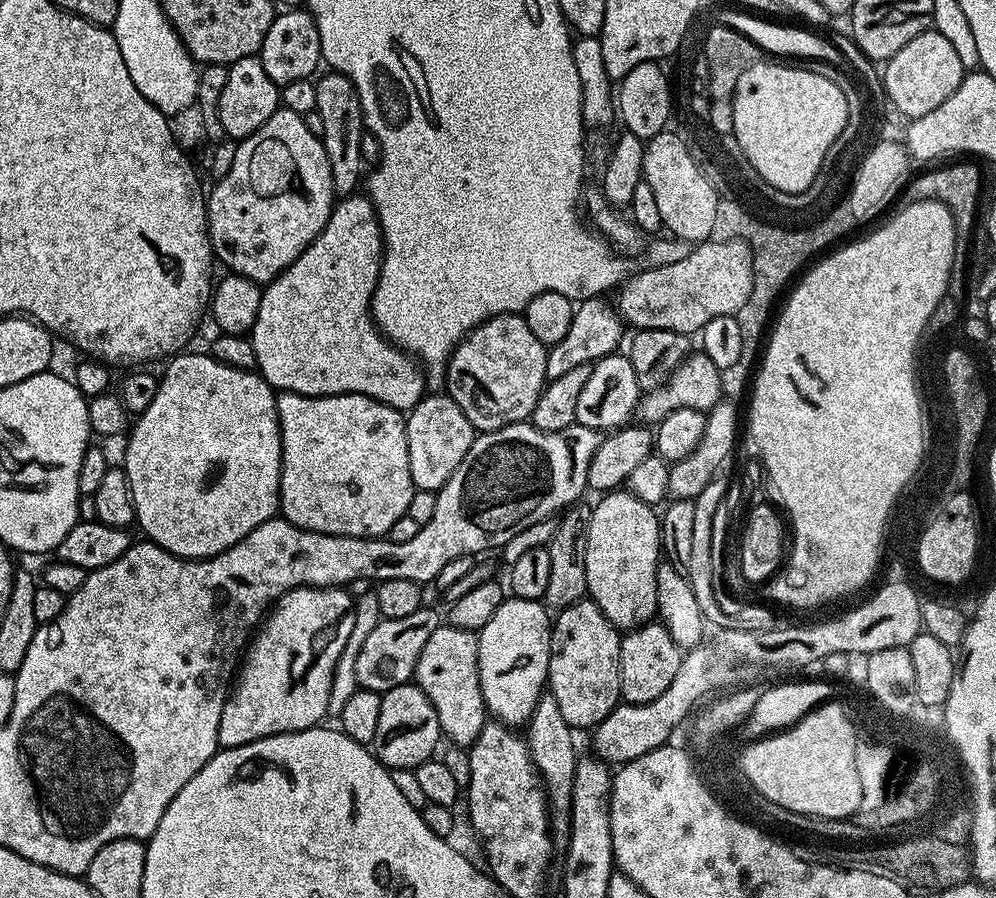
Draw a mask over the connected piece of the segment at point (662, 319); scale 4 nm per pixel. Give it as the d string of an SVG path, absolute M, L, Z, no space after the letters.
M742 240L697 243L685 260L651 266L645 272L629 275L619 285L620 297L614 307L623 323L632 330L674 330L699 333L710 318L735 316L750 297L752 249Z

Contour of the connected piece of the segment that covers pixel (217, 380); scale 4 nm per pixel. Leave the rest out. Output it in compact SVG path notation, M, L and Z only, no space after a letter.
M177 354L167 361L168 369L164 377L159 377L156 393L146 406L146 410L135 417L130 431L127 433L128 445L124 448L122 467L130 482L130 494L136 511L135 523L145 532L147 539L159 548L165 548L170 554L181 556L183 560L205 560L211 556L230 550L250 530L262 526L262 522L273 519L280 507L280 467L282 466L282 438L280 437L280 419L276 409L277 393L272 385L264 381L259 371L238 370L234 366L226 366L213 356L204 354Z

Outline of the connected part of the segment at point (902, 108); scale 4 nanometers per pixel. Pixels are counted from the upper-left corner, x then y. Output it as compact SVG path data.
M929 30L918 34L918 38L910 38L910 42L906 42L906 46L902 46L902 50L883 65L884 95L887 103L891 107L893 104L907 118L925 116L930 114L930 110L942 106L942 102L958 90L965 74L966 69L950 41L942 38L942 34Z

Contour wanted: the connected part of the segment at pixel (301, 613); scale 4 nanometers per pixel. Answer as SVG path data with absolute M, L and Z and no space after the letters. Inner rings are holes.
M347 587L295 588L272 605L262 627L251 637L238 668L238 679L228 693L222 722L218 722L220 748L237 748L267 736L315 728L323 721L320 719L328 716L332 671L346 638L350 638L350 630L354 630L353 607L354 598Z

